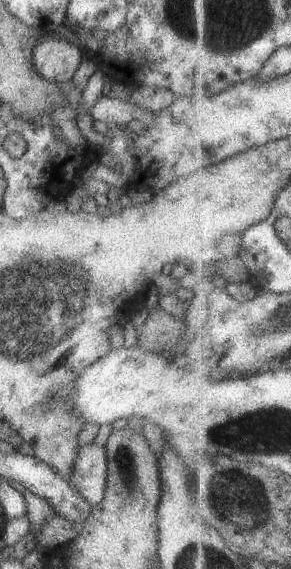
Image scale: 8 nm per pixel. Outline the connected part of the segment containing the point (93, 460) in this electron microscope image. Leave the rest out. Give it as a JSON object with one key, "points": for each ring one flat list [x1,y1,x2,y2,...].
{"points":[[96,443,78,451,68,483,88,504,100,504,107,487,107,458,104,447]]}

